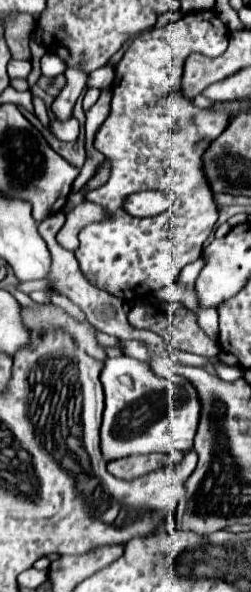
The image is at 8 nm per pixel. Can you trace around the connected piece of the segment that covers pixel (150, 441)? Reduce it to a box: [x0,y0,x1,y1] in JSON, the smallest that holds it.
[101,356,201,462]

